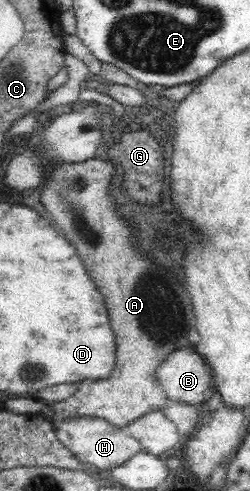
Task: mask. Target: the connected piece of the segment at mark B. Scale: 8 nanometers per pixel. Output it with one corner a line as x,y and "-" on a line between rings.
194,345
168,353
155,372
167,404
184,402
203,407
213,395
211,369

